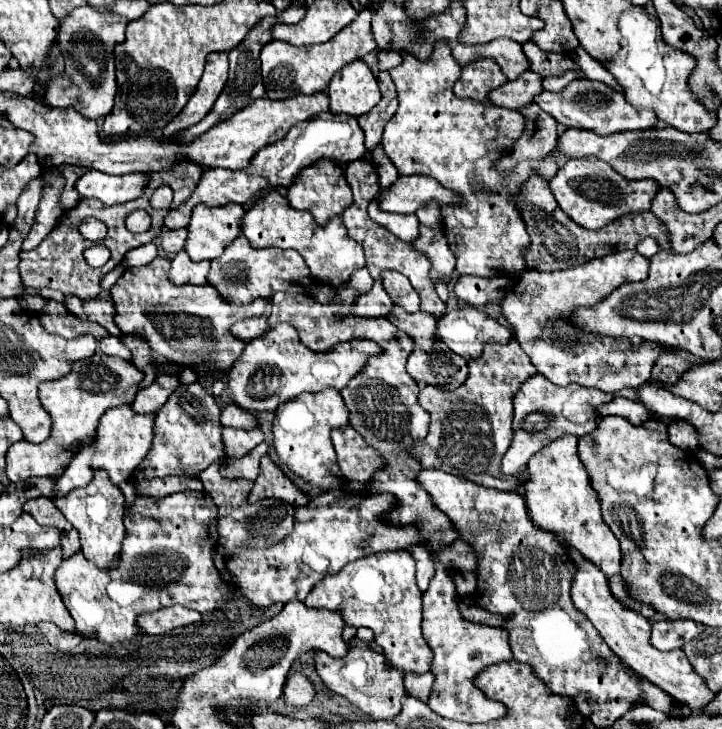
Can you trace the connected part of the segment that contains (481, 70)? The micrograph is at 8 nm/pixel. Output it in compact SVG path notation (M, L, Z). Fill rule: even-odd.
M490 59L474 61L462 67L460 79L454 83L454 95L460 99L472 99L480 101L482 105L490 105L488 99L490 91L504 85L506 81L508 79L504 79L504 73L494 61Z

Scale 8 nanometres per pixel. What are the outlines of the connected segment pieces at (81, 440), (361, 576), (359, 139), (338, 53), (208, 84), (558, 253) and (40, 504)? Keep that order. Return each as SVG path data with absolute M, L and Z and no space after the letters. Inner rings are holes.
M94 355L84 361L76 361L72 373L60 381L40 385L40 401L52 415L54 427L48 441L34 445L18 441L8 449L8 479L24 481L28 477L56 477L62 475L66 465L76 457L76 445L86 445L96 435L96 425L106 409L130 405L140 389L144 373L130 361L110 355Z
M408 551L372 553L358 561L352 561L348 565L344 565L342 571L328 575L320 583L316 583L304 603L306 603L306 607L312 607L312 609L328 609L328 611L340 613L346 625L370 627L374 631L374 641L384 649L386 663L400 669L402 673L422 675L430 669L432 649L428 647L428 641L424 639L422 627L420 627L422 625L422 591L416 585L414 559Z
M318 113L316 117L308 121L296 123L288 135L264 149L260 149L254 157L248 169L242 171L230 171L230 169L206 169L204 177L200 179L196 191L192 197L180 205L178 209L170 209L164 225L168 229L182 229L190 223L192 209L196 205L206 205L206 207L220 207L226 203L254 203L256 199L264 197L268 191L280 191L280 187L288 189L292 181L298 177L298 173L310 165L314 165L320 159L330 159L336 165L344 167L348 161L362 159L366 155L366 145L364 145L364 133L356 121L356 117L346 115L346 113Z
M364 9L358 13L358 17L346 25L336 37L322 45L310 45L310 47L292 47L284 41L270 41L264 45L260 53L262 61L262 79L268 99L288 99L298 93L318 93L324 91L332 79L334 73L338 73L344 65L352 63L354 59L362 59L366 53L376 49L376 41L370 31L370 17L372 11Z
M210 53L206 61L204 75L190 97L188 105L164 127L164 137L172 137L180 129L188 129L202 121L206 113L212 109L216 97L220 95L224 83L228 79L228 53Z
M530 175L522 183L520 191L514 195L514 203L520 211L520 217L526 225L526 231L530 235L530 245L522 253L522 257L526 261L526 269L536 269L536 271L570 269L570 267L576 267L576 265L590 261L592 257L604 257L604 255L614 253L614 251L634 249L636 243L646 235L656 237L660 247L668 249L666 233L660 227L660 221L656 221L656 217L650 211L622 215L598 231L580 227L556 205L556 199L552 197L552 191L548 189L548 179L544 179L542 175Z
M46 497L30 499L30 501L24 503L24 511L30 513L40 525L54 525L54 527L58 527L62 535L72 529L70 521L62 515L60 509L56 509L52 499L46 499Z

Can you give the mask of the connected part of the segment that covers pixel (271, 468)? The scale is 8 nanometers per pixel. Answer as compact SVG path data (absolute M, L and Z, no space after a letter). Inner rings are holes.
M262 457L260 461L260 473L254 481L250 501L260 501L266 497L280 499L294 507L308 503L308 497L278 469L278 465L270 457Z

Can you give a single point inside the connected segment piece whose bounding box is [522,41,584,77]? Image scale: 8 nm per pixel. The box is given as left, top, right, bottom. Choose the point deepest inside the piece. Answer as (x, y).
(541, 62)

